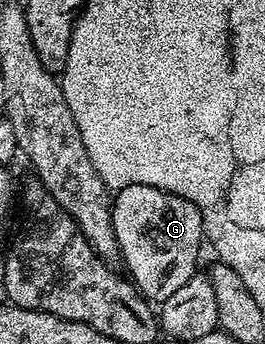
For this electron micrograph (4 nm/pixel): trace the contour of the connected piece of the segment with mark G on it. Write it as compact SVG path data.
M133 185L132 187L124 187L123 189L117 190L117 192L113 194L110 210L112 211L112 227L116 227L116 239L118 240L118 251L121 262L126 263L126 267L130 271L130 274L128 274L129 280L132 282L134 288L137 289L147 301L151 303L166 301L172 295L176 295L176 291L180 291L180 287L184 287L184 283L188 283L188 279L192 279L196 276L194 264L198 261L198 248L204 245L204 230L200 211L192 203L188 203L188 199L166 193L163 189L157 189L151 185Z

